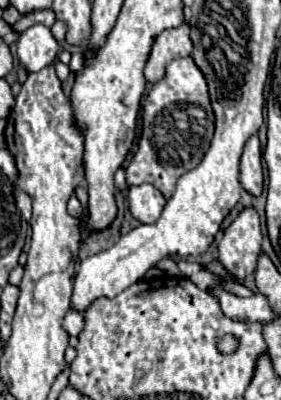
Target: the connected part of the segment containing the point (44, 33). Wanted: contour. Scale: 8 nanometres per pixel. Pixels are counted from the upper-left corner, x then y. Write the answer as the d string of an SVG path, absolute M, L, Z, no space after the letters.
M34 24L18 38L18 60L26 72L38 72L50 66L60 52L58 40L44 24Z

